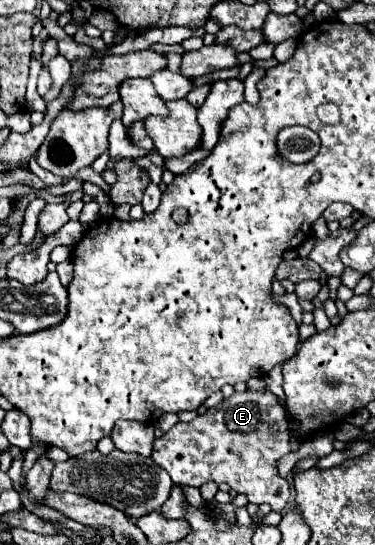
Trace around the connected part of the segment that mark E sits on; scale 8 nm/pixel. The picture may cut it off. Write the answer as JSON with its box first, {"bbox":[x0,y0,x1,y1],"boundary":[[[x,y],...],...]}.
{"bbox":[151,390,291,510],"boundary":[[[269,390],[263,392],[235,392],[233,396],[225,398],[217,408],[207,410],[203,416],[197,416],[191,422],[179,422],[169,432],[165,432],[161,438],[155,438],[153,442],[153,454],[151,460],[167,470],[173,482],[187,484],[187,486],[201,486],[205,482],[227,482],[235,492],[247,494],[249,502],[255,504],[271,504],[273,510],[283,510],[289,498],[289,484],[287,480],[277,478],[277,458],[285,456],[291,440],[289,430],[289,418],[287,412],[279,406],[279,400]]]}

